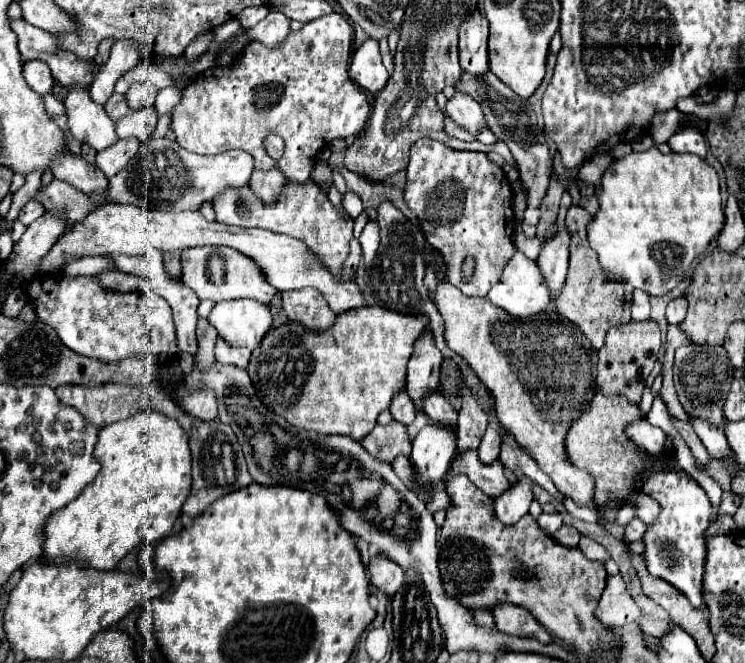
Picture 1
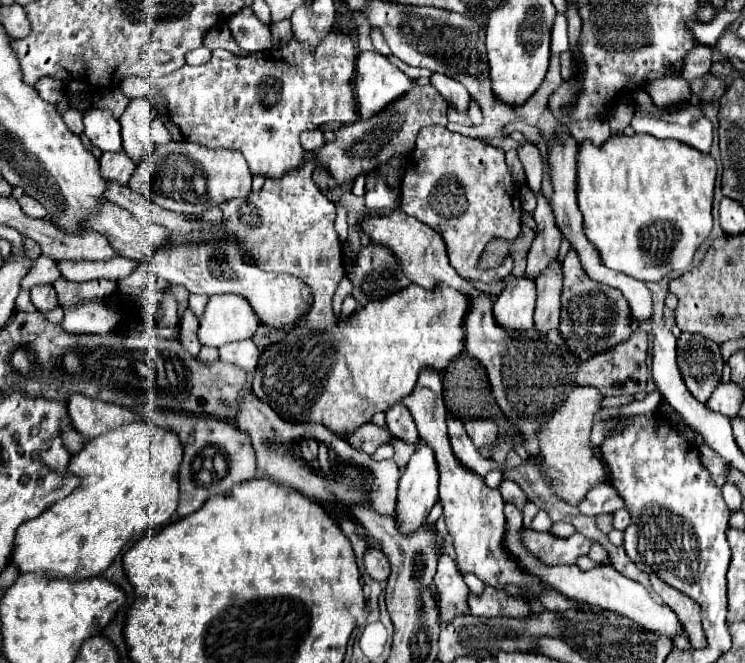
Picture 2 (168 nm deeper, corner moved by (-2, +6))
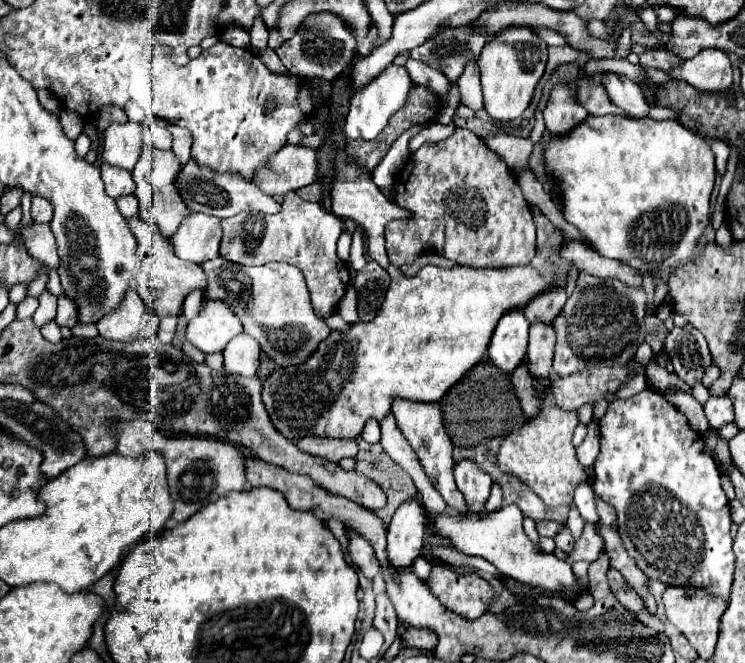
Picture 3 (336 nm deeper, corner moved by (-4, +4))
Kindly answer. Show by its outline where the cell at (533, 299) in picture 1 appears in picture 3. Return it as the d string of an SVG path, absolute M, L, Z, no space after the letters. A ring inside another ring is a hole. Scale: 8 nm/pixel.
M514 309L506 313L492 335L488 347L488 361L494 363L504 373L512 375L512 371L524 361L528 347L528 329L530 323L524 317L524 311Z

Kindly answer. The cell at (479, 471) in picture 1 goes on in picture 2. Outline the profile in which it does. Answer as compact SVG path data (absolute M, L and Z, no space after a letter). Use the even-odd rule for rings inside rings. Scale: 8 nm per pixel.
M502 479L500 481L500 495L504 497L504 501L508 501L508 503L514 503L516 507L524 507L524 503L526 503L526 495L524 495L524 491L520 489L520 485L516 485L514 481L510 481L510 479Z

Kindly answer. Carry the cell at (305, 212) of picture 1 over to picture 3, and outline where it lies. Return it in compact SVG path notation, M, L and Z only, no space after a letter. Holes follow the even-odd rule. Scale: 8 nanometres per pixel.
M286 193L284 195L284 203L282 203L282 211L276 215L264 215L264 213L238 213L234 217L222 219L222 247L220 247L220 255L232 263L238 265L264 265L270 261L284 261L290 263L294 267L298 267L306 279L308 291L310 291L310 299L312 299L312 307L314 313L322 319L330 317L340 299L346 293L348 281L350 281L350 271L346 267L344 261L338 259L336 255L336 241L342 233L342 219L336 217L334 213L326 211L320 203L310 203L300 199L296 193Z

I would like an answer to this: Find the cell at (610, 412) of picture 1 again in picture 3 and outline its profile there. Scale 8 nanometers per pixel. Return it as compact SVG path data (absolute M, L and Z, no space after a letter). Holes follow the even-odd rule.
M546 405L536 419L524 423L520 429L512 431L502 439L496 453L496 465L500 473L516 477L528 489L532 489L548 507L570 505L574 489L586 481L584 467L576 459L576 449L572 447L572 431L578 425L574 411L562 411L556 405Z

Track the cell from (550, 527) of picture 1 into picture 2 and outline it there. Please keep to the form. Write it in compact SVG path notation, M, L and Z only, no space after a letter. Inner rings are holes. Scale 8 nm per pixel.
M538 511L538 515L532 521L532 529L536 529L536 531L550 531L550 527L552 527L550 515L546 511Z

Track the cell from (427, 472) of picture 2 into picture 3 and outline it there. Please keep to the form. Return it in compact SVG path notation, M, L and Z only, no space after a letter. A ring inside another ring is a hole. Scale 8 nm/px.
M420 497L404 501L388 525L388 563L402 573L422 553L426 521L420 509Z

